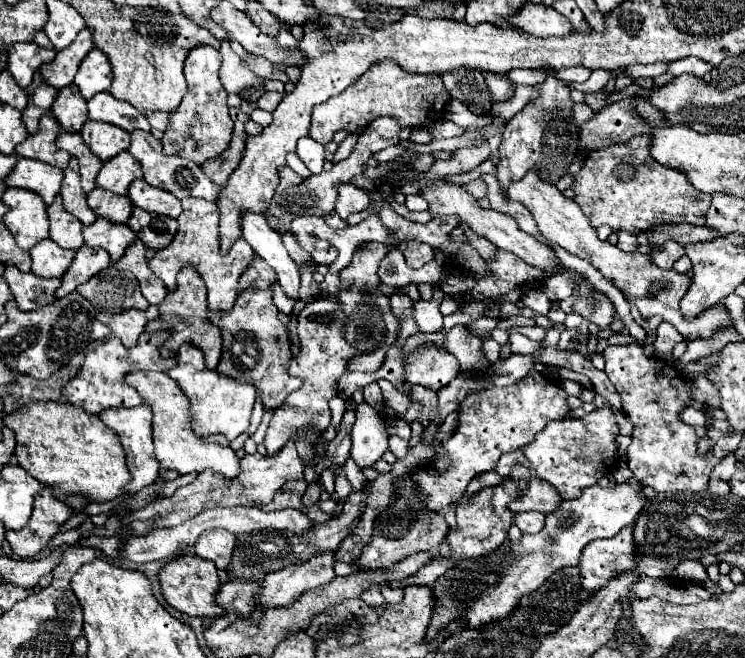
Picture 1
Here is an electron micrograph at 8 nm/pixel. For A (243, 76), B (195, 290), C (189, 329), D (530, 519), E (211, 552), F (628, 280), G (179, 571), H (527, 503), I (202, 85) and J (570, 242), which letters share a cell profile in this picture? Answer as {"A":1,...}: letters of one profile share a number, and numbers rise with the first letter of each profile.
{"A":1,"B":2,"C":2,"D":3,"E":4,"F":5,"G":6,"H":7,"I":8,"J":5}

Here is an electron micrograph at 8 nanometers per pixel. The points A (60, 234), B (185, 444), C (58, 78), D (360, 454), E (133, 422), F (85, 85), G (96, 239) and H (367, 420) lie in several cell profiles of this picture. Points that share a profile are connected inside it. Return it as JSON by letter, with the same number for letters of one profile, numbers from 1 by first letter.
{"A":1,"B":2,"C":3,"D":4,"E":5,"F":6,"G":7,"H":4}

